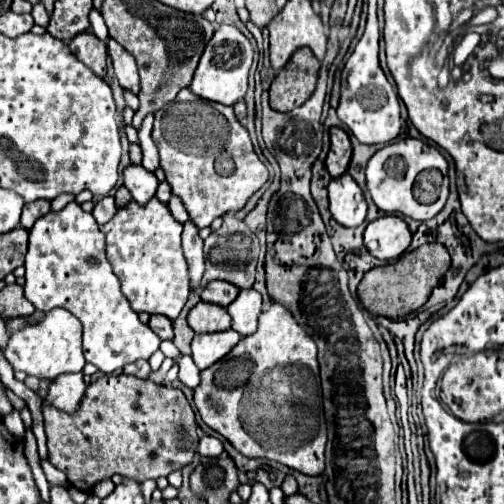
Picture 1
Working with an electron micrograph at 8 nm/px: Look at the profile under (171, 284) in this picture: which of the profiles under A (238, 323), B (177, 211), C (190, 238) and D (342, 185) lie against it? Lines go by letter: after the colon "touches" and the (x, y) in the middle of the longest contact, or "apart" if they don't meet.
A: apart
B: touches (173, 216)
C: touches (184, 258)
D: apart

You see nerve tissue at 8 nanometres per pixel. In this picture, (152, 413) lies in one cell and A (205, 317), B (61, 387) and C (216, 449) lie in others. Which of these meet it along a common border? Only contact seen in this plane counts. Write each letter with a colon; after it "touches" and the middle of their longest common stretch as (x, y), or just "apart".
A: apart
B: touches (68, 411)
C: touches (198, 443)

